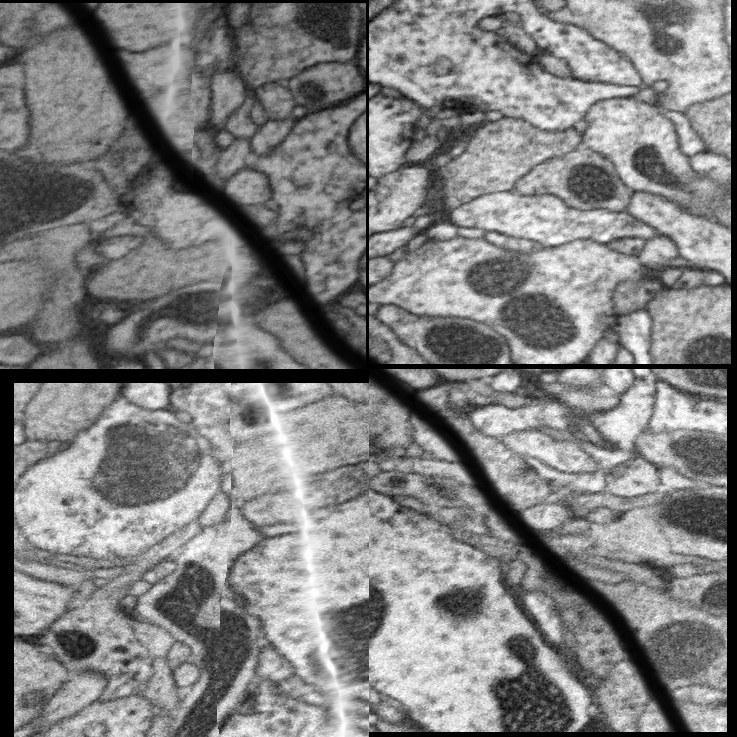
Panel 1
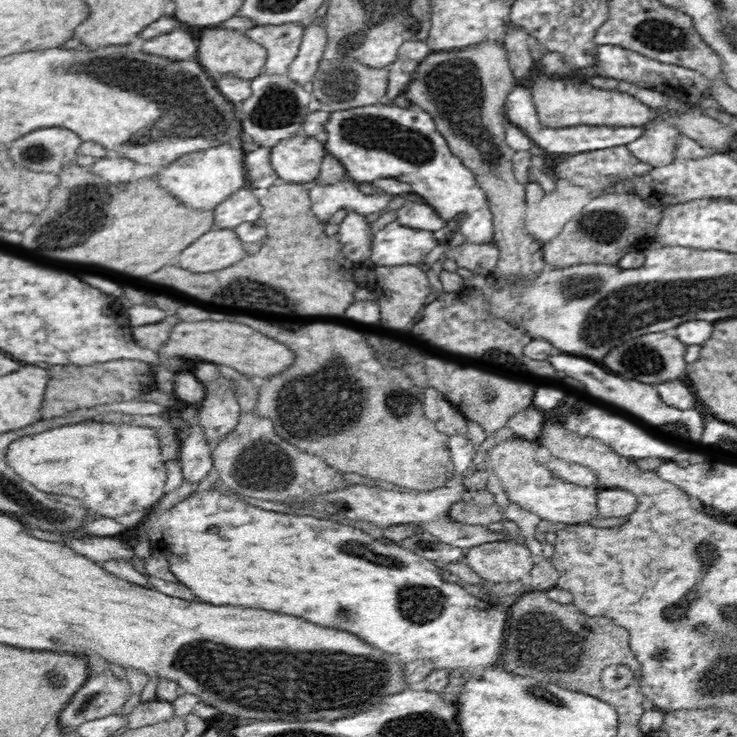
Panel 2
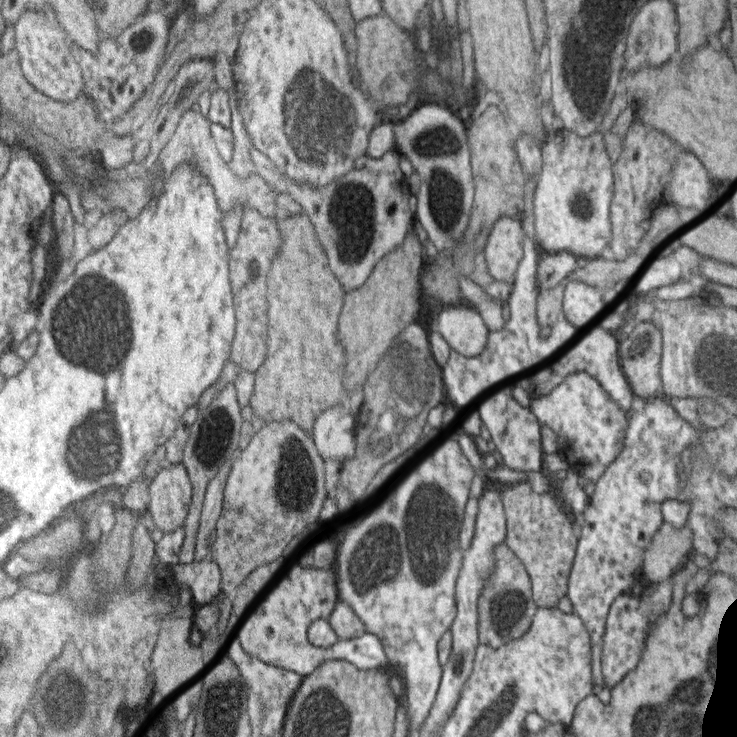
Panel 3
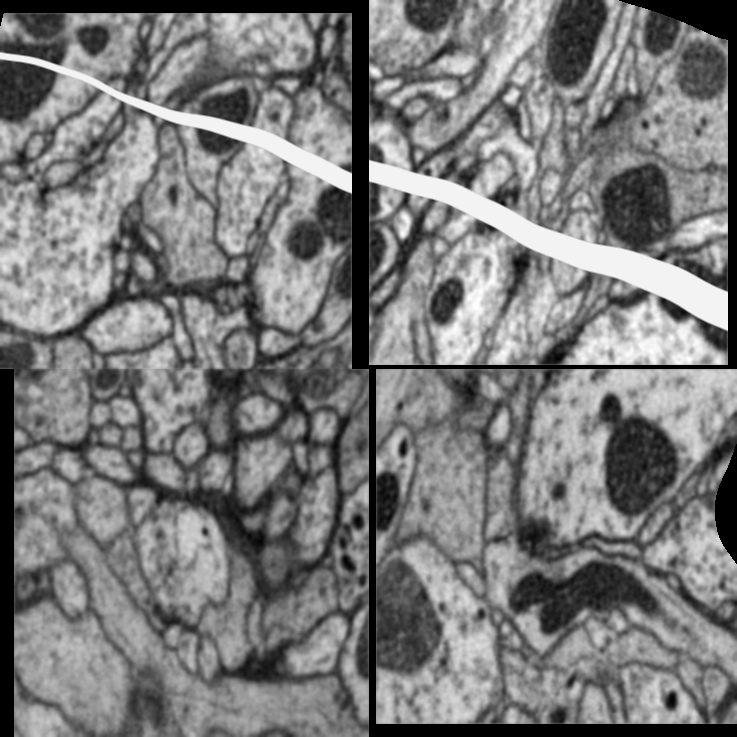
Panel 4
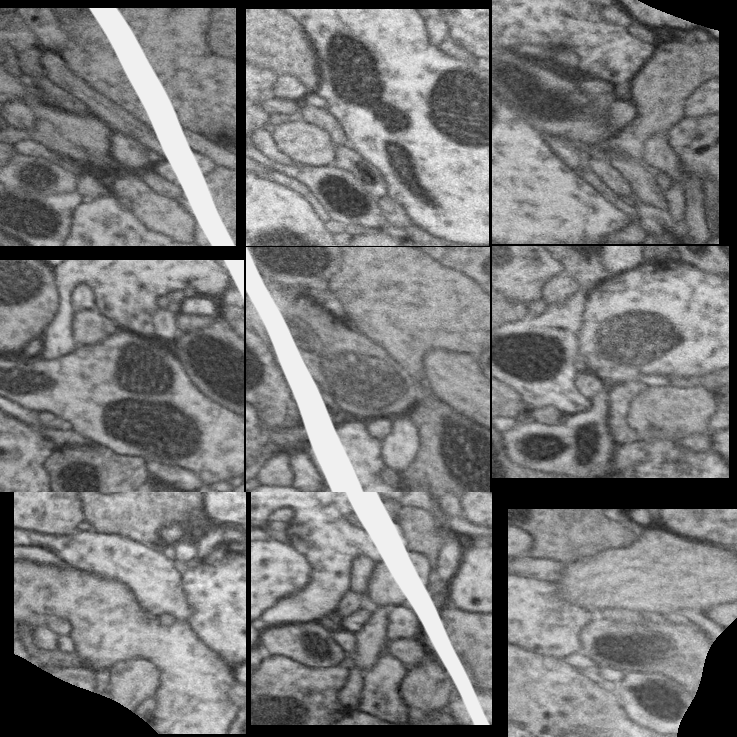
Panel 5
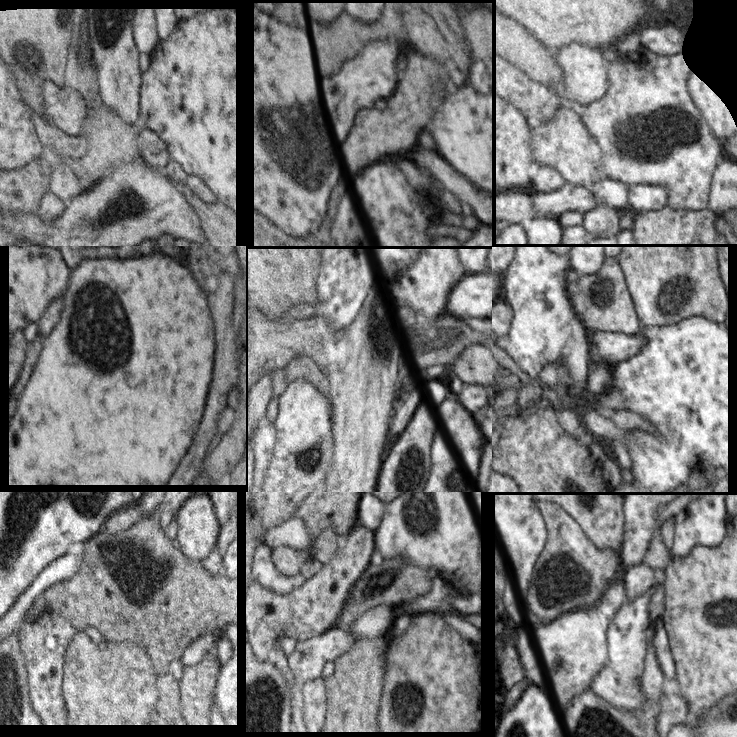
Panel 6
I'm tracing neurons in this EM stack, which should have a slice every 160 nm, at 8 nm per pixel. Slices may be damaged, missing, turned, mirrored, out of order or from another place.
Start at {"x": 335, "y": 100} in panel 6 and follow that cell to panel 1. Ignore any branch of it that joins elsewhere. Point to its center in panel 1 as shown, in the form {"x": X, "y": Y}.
{"x": 147, "y": 390}

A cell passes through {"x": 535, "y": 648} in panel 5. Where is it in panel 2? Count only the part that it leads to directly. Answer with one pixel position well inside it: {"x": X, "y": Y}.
{"x": 205, "y": 180}

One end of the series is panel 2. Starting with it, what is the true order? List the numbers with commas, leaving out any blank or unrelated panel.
2, 5, 3, 1, 4, 6

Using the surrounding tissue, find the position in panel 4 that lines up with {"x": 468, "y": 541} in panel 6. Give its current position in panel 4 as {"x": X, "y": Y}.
{"x": 312, "y": 185}

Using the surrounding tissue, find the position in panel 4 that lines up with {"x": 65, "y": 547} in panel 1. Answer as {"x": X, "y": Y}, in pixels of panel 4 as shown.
{"x": 468, "y": 713}

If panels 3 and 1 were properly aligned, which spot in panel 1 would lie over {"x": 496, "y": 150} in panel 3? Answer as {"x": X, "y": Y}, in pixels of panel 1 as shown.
{"x": 149, "y": 273}

